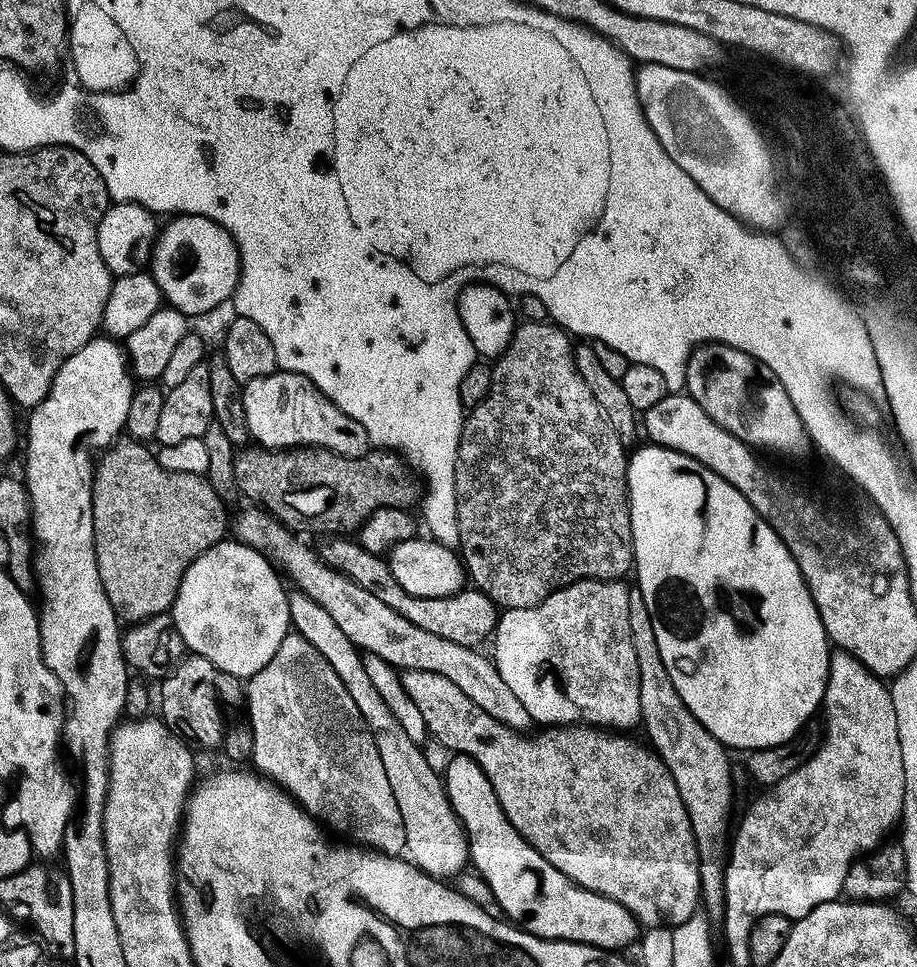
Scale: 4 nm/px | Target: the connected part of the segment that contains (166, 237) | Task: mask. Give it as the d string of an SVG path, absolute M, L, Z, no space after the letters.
M176 214L171 217L172 220L168 225L159 229L156 242L152 245L152 259L150 261L150 271L154 282L160 287L160 295L171 307L174 307L183 312L189 318L200 316L203 312L212 312L219 304L227 305L232 297L236 295L236 286L240 282L240 255L238 254L238 246L234 242L234 238L222 226L218 226L218 222L214 222L205 216L185 216L183 214Z

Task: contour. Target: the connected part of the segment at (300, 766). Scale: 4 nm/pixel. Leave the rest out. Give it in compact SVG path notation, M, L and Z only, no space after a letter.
M289 634L282 639L270 662L258 670L246 684L247 723L252 729L254 750L251 767L259 775L284 789L313 820L325 829L341 832L341 837L374 852L400 856L406 849L406 826L402 826L402 810L394 802L390 778L382 767L378 746L362 718L350 690L334 674L334 666L306 642L306 638Z

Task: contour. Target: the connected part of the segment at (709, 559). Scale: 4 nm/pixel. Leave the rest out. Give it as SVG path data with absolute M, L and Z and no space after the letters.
M651 442L645 443L645 445L645 448L637 447L635 449L637 452L633 451L628 458L628 505L630 506L632 545L634 546L634 554L636 555L634 561L634 577L636 576L636 580L634 580L634 584L635 587L640 589L642 598L646 602L646 610L650 610L650 622L654 626L654 638L658 638L658 654L662 654L662 663L665 664L666 671L670 674L670 682L674 682L674 690L678 690L682 702L686 702L686 706L690 706L690 714L694 714L694 718L698 718L698 722L702 722L702 726L706 726L706 730L710 730L710 734L714 734L714 738L718 738L718 742L729 750L735 750L735 748L744 748L743 750L769 748L770 746L778 746L787 740L792 740L796 736L801 735L803 728L800 727L815 712L817 715L818 709L824 703L824 691L826 690L826 682L828 681L828 658L830 655L828 635L822 626L822 618L814 606L814 598L810 598L810 590L798 570L798 562L794 562L794 558L790 554L790 550L786 550L782 538L778 538L778 534L774 534L774 530L760 517L758 510L754 510L754 506L750 506L750 502L746 502L746 498L742 498L742 494L738 494L738 490L734 486L730 486L730 482L726 482L726 478L714 474L714 470L702 466L702 462L698 462L678 450L670 450L669 448L662 447L660 444L653 444Z

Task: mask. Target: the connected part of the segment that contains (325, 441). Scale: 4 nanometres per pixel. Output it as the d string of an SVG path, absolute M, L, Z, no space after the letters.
M277 370L243 385L246 422L251 439L265 448L329 448L340 456L363 456L370 441L362 422L350 418L302 374Z

